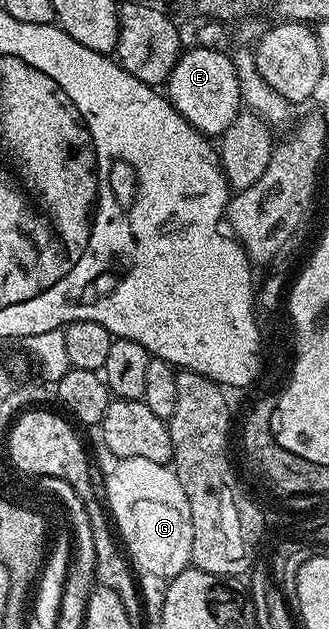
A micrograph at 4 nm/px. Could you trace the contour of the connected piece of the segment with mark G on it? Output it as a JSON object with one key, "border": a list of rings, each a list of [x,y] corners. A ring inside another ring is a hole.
{"border":[[[121,458],[115,465],[104,482],[108,493],[106,506],[131,565],[139,572],[150,572],[169,580],[189,569],[194,524],[190,520],[190,500],[186,500],[186,492],[182,492],[175,469],[141,458]]]}

